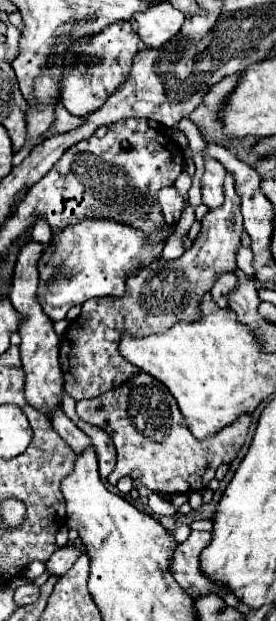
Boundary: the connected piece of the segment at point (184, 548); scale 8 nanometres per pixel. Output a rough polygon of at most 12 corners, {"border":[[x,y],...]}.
{"border":[[191,531],[177,545],[171,573],[191,597],[225,593],[199,571],[199,553],[211,543],[205,531]]}

